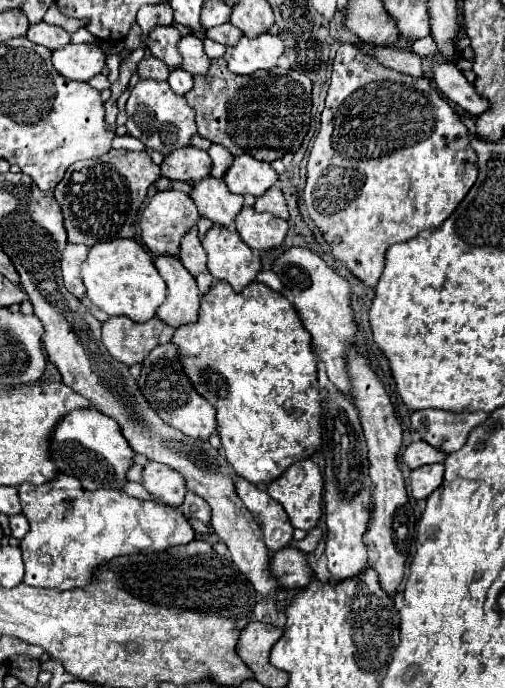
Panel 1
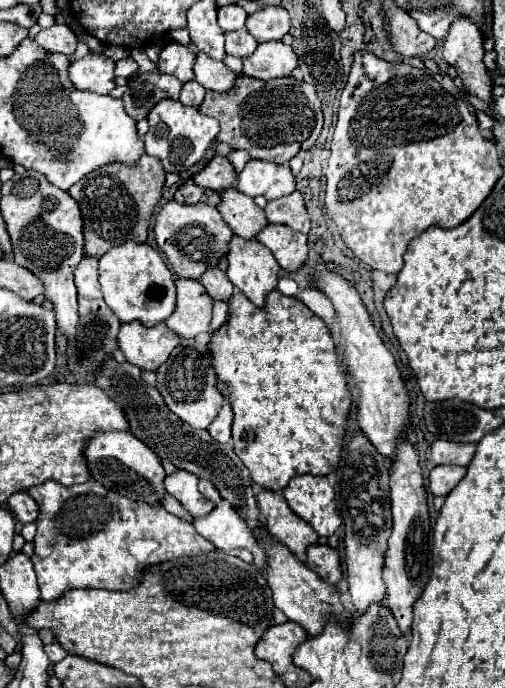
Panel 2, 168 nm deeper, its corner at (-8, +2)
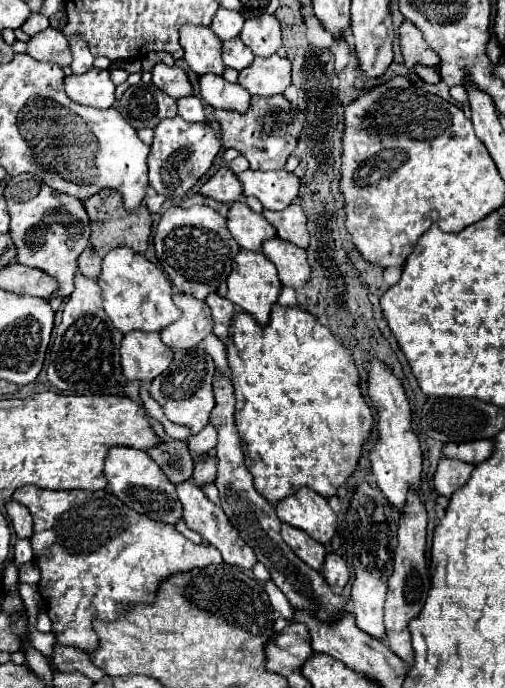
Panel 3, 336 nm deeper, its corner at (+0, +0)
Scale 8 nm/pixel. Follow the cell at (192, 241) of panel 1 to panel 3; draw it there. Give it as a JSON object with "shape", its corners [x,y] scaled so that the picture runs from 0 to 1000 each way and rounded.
{"shape":[[[432,426],[408,432],[408,443],[420,452],[420,467],[424,467],[424,487],[432,487],[440,496],[451,490],[451,475],[455,464],[463,458],[463,440],[455,440],[448,432],[436,432]]]}

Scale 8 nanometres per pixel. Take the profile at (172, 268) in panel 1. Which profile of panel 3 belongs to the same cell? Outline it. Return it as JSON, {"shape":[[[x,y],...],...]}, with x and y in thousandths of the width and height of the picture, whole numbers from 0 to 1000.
{"shape":[[[345,426],[341,435],[360,458],[349,469],[317,481],[321,496],[341,507],[388,504],[420,481],[420,464],[404,458],[404,438],[360,426]]]}

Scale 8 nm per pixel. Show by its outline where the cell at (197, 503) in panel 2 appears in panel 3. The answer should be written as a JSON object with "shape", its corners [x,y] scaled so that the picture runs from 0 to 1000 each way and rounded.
{"shape":[[[364,699],[364,702],[352,702],[349,705],[349,717],[352,717],[352,725],[360,731],[360,751],[368,757],[368,763],[384,772],[392,772],[404,786],[412,786],[416,792],[424,792],[436,804],[440,804],[440,813],[451,818],[451,821],[471,821],[471,824],[483,824],[483,827],[499,827],[503,818],[507,818],[507,807],[503,801],[475,783],[471,772],[459,766],[459,760],[451,757],[451,751],[444,749],[440,740],[432,740],[408,719],[396,708],[380,705],[376,699]]]}

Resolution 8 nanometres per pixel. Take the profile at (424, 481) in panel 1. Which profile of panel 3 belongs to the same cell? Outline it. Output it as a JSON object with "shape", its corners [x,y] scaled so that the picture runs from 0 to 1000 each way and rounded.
{"shape":[[[875,667],[859,688],[859,711],[871,719],[891,722],[907,708],[915,708],[927,699],[935,682],[939,676],[931,673],[919,673],[907,667]]]}

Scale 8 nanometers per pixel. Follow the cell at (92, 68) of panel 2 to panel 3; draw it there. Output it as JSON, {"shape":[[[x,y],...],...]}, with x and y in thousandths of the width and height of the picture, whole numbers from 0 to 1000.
{"shape":[[[174,100],[162,109],[135,109],[127,115],[131,135],[139,144],[178,156],[222,156],[226,153],[226,121],[218,118],[218,103],[210,100]]]}

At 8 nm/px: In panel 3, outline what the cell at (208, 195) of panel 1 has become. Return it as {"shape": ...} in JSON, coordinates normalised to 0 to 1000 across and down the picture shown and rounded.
{"shape":[[[463,292],[455,298],[448,327],[471,356],[491,365],[515,365],[519,350],[547,342],[543,330],[515,310],[503,310],[483,292]]]}

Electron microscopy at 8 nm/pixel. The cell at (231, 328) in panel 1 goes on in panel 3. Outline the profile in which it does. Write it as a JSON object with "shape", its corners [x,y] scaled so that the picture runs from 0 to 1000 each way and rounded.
{"shape":[[[543,443],[539,446],[539,455],[535,455],[535,467],[527,475],[519,475],[515,469],[503,467],[499,458],[487,458],[483,452],[467,455],[459,469],[455,469],[455,487],[448,493],[448,510],[451,510],[451,533],[455,533],[455,554],[459,554],[459,563],[463,563],[463,574],[467,574],[467,626],[475,632],[475,641],[479,641],[479,656],[483,656],[483,664],[495,670],[487,673],[491,685],[499,688],[503,693],[503,708],[507,714],[527,722],[535,731],[550,731],[554,725],[562,725],[566,719],[582,717],[582,711],[590,708],[614,708],[622,714],[630,714],[638,722],[653,722],[665,717],[669,708],[681,705],[685,693],[701,685],[705,673],[709,673],[709,661],[713,661],[713,653],[717,653],[717,644],[725,641],[729,629],[733,629],[733,621],[737,621],[737,597],[733,592],[725,589],[717,571],[713,571],[713,548],[709,548],[709,539],[701,533],[701,525],[697,525],[697,516],[693,510],[669,499],[661,493],[661,487],[653,484],[650,475],[634,472],[626,461],[618,461],[610,452],[594,449],[594,446],[562,446],[562,443]]]}

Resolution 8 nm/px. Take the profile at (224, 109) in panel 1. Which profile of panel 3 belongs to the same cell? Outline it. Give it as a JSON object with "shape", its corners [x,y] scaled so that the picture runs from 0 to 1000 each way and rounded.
{"shape":[[[499,138],[495,156],[487,167],[471,167],[467,161],[432,161],[424,158],[424,176],[436,182],[440,214],[467,217],[495,237],[495,246],[562,246],[566,231],[582,219],[590,199],[602,188],[602,164],[582,156],[562,138],[535,138],[519,144],[515,138]]]}

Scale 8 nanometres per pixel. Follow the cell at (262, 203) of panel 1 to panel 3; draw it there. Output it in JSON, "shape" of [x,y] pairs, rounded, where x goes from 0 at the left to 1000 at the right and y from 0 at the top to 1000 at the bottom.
{"shape":[[[582,292],[574,301],[558,307],[519,307],[531,324],[547,333],[550,344],[606,362],[610,359],[610,333],[606,333],[606,313],[598,301]]]}

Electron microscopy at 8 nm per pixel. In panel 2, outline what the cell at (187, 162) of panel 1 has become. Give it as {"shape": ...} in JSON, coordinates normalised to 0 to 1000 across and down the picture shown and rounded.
{"shape":[[[428,225],[408,240],[408,246],[400,246],[392,254],[384,254],[388,269],[420,275],[420,278],[455,275],[463,269],[463,263],[467,263],[467,249],[463,249],[459,237],[440,225]]]}

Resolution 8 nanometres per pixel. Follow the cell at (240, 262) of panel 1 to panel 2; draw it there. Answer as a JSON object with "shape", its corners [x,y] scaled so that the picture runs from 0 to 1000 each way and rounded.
{"shape":[[[463,342],[451,368],[451,406],[467,414],[507,446],[523,446],[535,423],[547,420],[554,385],[539,365],[515,350],[487,350]]]}

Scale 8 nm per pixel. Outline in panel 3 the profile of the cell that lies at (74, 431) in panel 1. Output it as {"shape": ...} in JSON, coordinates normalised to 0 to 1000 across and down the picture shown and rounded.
{"shape":[[[246,647],[222,650],[206,667],[206,690],[214,699],[210,711],[222,719],[230,719],[242,731],[261,737],[265,743],[293,749],[297,754],[337,760],[337,763],[360,754],[360,740],[349,722],[345,705],[333,699],[325,685],[309,676],[309,670],[289,656],[273,656],[273,653],[246,650]]]}

